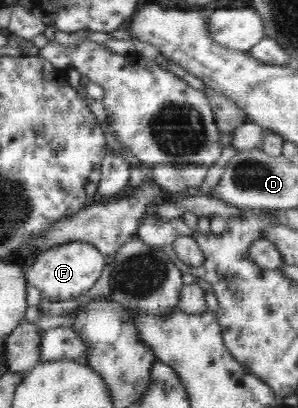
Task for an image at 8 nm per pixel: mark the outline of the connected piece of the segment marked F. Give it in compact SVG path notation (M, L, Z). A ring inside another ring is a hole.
M72 242L39 253L25 273L27 282L39 290L42 299L63 302L79 295L85 298L88 290L97 284L105 265L103 255L95 247L87 243Z

